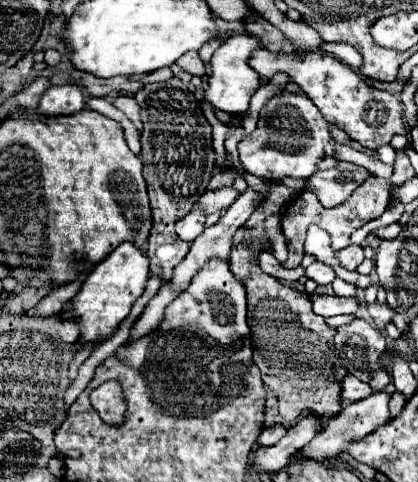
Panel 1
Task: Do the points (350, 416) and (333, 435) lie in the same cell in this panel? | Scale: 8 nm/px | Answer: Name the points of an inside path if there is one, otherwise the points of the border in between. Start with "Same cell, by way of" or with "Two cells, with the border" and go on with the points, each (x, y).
Same cell, by way of (340, 426)

